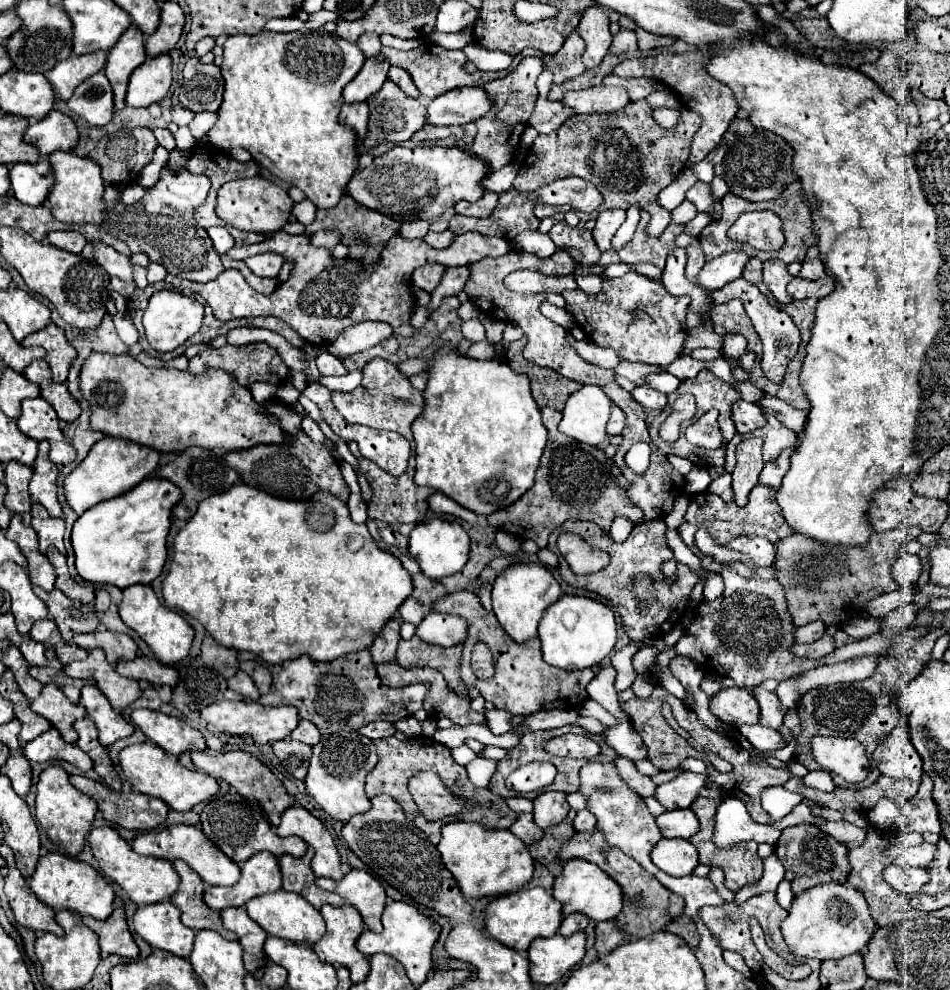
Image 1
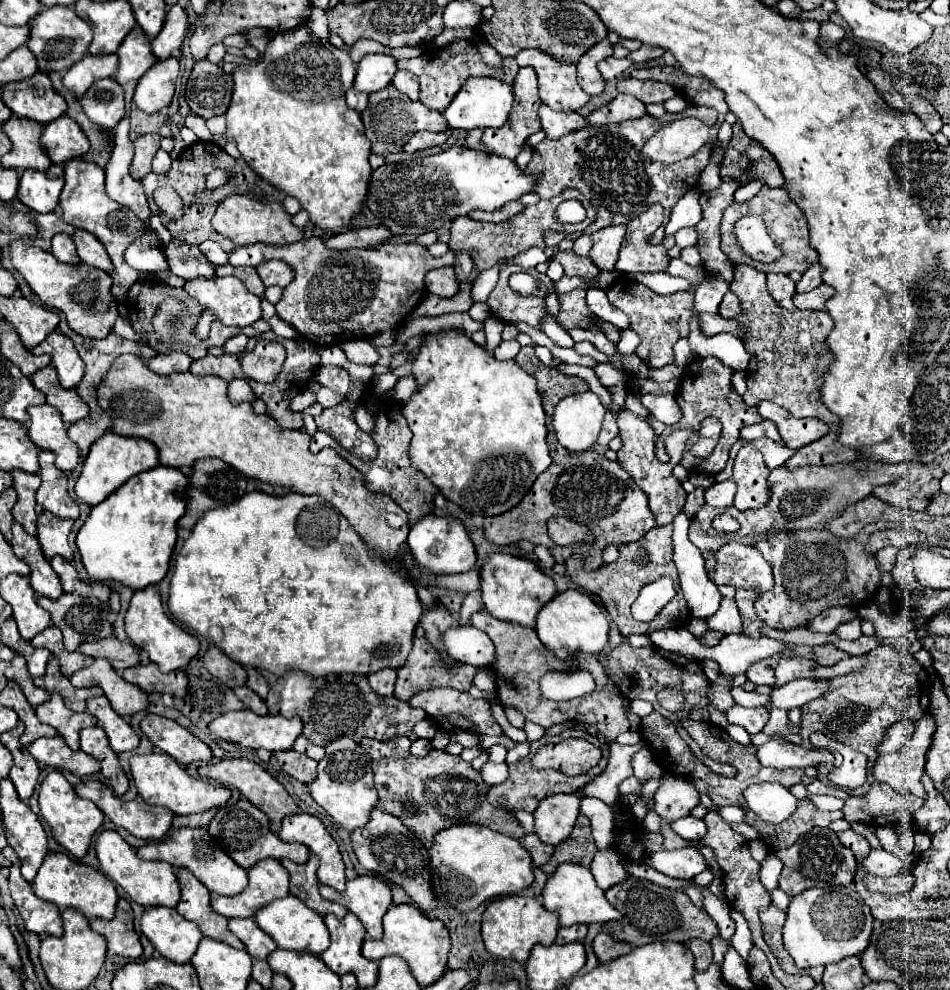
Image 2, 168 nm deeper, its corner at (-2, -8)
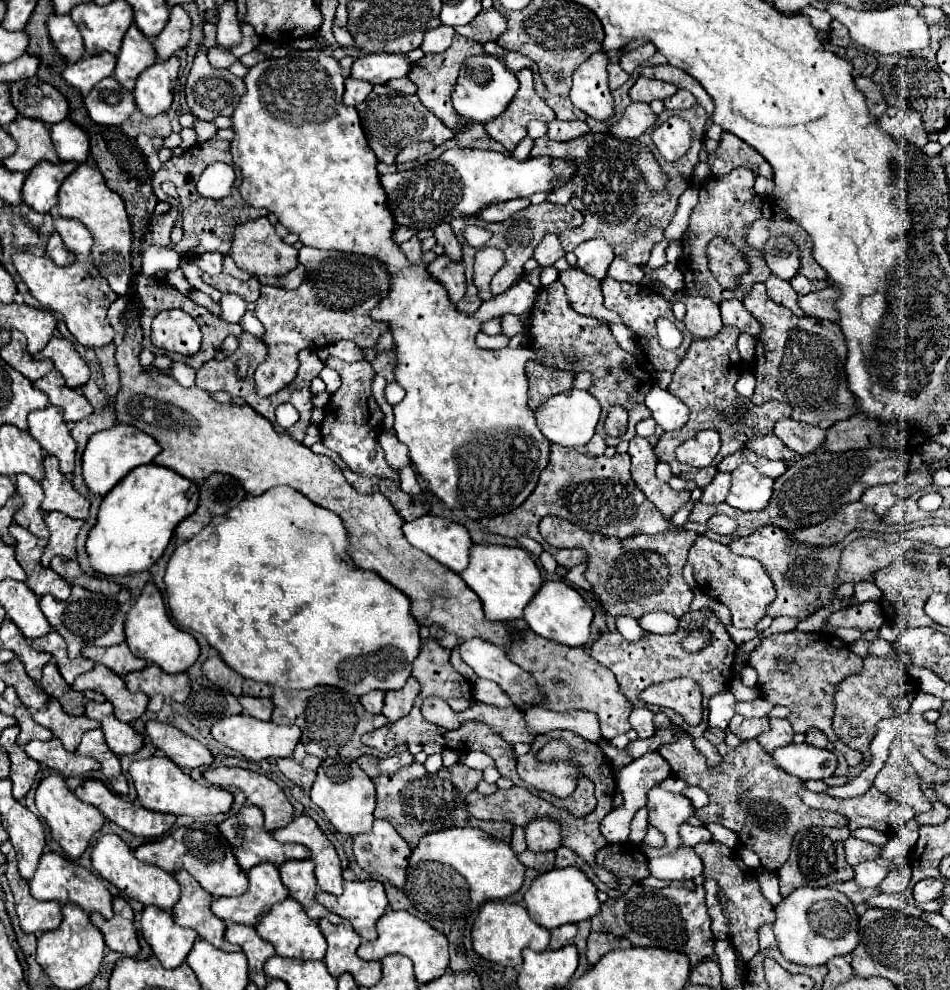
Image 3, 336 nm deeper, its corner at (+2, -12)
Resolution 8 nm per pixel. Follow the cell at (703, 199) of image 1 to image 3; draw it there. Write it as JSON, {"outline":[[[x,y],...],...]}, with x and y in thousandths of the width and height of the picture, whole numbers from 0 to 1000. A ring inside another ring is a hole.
{"outline":[[[774,170],[763,178],[748,178],[738,194],[736,194],[736,204],[727,214],[725,220],[725,230],[717,240],[717,251],[719,257],[713,263],[713,271],[719,275],[721,281],[721,291],[719,295],[725,299],[740,299],[746,301],[751,305],[761,305],[765,301],[776,301],[782,303],[784,297],[780,297],[782,289],[778,289],[778,293],[774,295],[763,295],[751,281],[748,273],[744,271],[744,257],[742,251],[746,246],[748,240],[753,238],[761,238],[763,242],[767,242],[769,246],[774,246],[778,253],[793,253],[786,242],[782,242],[782,230],[786,230],[786,226],[791,226],[791,222],[795,222],[795,218],[799,218],[799,206],[803,206],[803,198],[797,198],[793,192],[793,184],[795,184],[795,176],[788,170]]]}

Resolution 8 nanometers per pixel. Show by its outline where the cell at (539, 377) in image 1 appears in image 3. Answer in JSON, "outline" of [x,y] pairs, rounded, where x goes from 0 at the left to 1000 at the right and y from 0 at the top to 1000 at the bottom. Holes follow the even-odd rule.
{"outline":[[[561,364],[555,366],[553,378],[557,384],[557,410],[561,414],[565,414],[565,410],[572,408],[574,404],[578,404],[580,400],[603,392],[601,390],[603,378],[591,376],[591,374],[578,374]]]}

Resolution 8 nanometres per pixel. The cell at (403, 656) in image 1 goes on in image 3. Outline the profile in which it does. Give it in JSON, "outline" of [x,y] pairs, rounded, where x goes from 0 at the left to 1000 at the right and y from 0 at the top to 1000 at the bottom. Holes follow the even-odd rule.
{"outline":[[[431,685],[428,691],[418,697],[418,699],[407,699],[405,701],[405,713],[403,713],[403,723],[409,727],[409,731],[422,727],[428,723],[435,715],[435,707],[441,701],[441,691],[437,685]]]}

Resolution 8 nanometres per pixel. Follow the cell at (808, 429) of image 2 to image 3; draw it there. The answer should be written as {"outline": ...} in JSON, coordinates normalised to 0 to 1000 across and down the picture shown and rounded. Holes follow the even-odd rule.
{"outline":[[[824,422],[816,428],[816,440],[839,459],[847,461],[858,457],[868,448],[868,434],[858,432],[854,428],[839,426],[835,422]]]}

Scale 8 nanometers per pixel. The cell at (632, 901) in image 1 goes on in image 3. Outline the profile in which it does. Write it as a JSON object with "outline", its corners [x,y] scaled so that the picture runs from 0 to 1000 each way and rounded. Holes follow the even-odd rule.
{"outline":[[[706,891],[706,895],[692,899],[679,893],[668,893],[656,907],[639,909],[637,915],[622,927],[622,939],[643,941],[662,947],[666,956],[694,956],[702,960],[717,960],[725,966],[727,976],[736,970],[755,970],[751,960],[753,947],[746,937],[748,927],[742,915],[742,897],[721,891]]]}

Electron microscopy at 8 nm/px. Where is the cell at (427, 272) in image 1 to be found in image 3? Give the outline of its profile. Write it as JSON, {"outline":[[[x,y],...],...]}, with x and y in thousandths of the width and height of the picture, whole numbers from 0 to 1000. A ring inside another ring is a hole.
{"outline":[[[471,257],[460,259],[458,265],[452,269],[452,275],[466,287],[477,305],[483,305],[489,299],[489,277],[485,263],[479,265]]]}

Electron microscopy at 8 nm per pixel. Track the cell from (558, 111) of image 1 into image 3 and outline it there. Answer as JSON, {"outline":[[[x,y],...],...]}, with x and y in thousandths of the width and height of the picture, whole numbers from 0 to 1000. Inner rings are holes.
{"outline":[[[582,121],[578,123],[578,133],[576,137],[580,141],[588,141],[588,143],[595,143],[595,141],[603,141],[603,139],[609,139],[609,137],[616,137],[620,133],[620,127],[612,121],[605,121],[605,123],[591,123],[591,121]]]}

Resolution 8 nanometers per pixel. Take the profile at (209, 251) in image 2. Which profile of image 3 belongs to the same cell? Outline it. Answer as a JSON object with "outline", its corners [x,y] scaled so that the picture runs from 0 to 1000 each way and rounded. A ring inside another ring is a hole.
{"outline":[[[216,255],[216,257],[212,257],[207,261],[207,267],[209,267],[209,271],[214,275],[226,279],[226,277],[231,277],[235,273],[235,257],[231,257],[231,255]]]}

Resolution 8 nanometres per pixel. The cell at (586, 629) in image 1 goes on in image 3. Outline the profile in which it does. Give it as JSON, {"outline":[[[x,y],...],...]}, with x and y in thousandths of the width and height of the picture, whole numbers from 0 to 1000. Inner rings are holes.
{"outline":[[[578,586],[578,588],[569,590],[569,594],[561,602],[559,610],[553,614],[551,626],[563,640],[567,640],[576,646],[588,644],[586,648],[595,651],[595,653],[614,653],[620,646],[620,632],[624,626],[624,616],[618,612],[618,608],[612,604],[612,600],[605,594],[601,594],[595,588]]]}

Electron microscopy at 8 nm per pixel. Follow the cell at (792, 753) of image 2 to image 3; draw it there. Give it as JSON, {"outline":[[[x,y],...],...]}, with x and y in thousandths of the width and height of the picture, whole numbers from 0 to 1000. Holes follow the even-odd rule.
{"outline":[[[831,752],[816,758],[814,768],[831,782],[839,784],[843,790],[875,786],[881,778],[881,764],[868,756],[858,756],[854,752]]]}

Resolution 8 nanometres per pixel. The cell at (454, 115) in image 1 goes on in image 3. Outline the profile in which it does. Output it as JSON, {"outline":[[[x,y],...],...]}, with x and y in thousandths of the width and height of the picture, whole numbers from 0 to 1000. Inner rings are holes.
{"outline":[[[517,55],[494,57],[487,63],[487,69],[483,71],[483,79],[481,79],[481,85],[477,91],[477,107],[487,119],[508,125],[508,123],[529,115],[529,111],[542,97],[544,89],[546,89],[544,77],[532,67],[532,63],[525,57],[517,57]]]}

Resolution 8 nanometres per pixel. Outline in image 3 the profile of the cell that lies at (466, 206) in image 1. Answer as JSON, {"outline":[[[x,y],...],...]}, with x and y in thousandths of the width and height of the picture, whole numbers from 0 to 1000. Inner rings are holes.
{"outline":[[[542,200],[542,202],[534,202],[529,206],[519,206],[517,210],[511,210],[504,218],[511,222],[511,224],[529,224],[534,222],[538,216],[555,210],[559,204],[557,200]]]}

